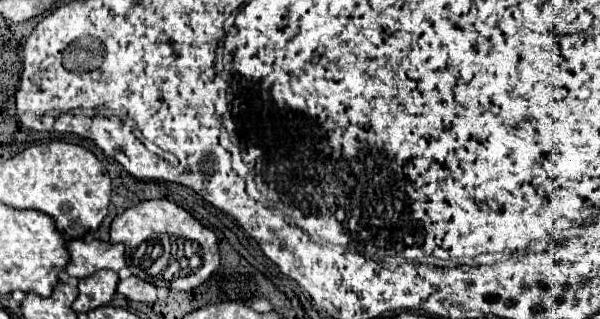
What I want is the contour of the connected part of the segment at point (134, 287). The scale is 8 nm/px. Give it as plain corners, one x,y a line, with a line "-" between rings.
134,275
128,277
128,279
120,279
116,291
122,293
124,297
128,297
130,301
136,301
136,303
154,303
156,301
154,285
142,281

